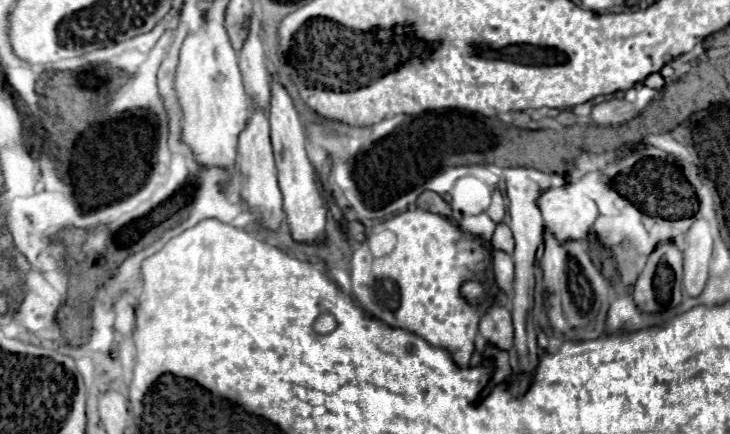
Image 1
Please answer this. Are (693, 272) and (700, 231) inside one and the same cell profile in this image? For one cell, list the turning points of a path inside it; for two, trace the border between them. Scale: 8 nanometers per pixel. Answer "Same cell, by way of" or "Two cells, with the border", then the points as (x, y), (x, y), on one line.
Same cell, by way of (694, 252)

